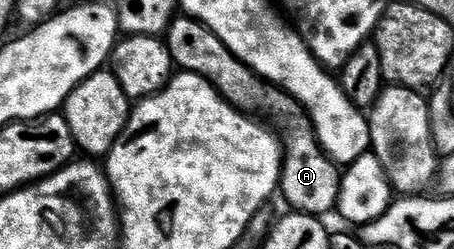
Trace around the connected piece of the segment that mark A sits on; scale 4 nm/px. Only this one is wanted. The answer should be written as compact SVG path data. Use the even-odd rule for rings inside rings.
M181 16L171 20L170 27L164 33L164 43L171 61L181 71L195 72L205 78L239 112L269 125L282 147L280 196L294 207L291 209L295 213L319 218L333 213L340 198L342 172L339 165L322 151L318 133L314 131L310 115L302 108L300 101L289 96L283 88L266 83L243 60L236 59L232 50L228 50L216 34L206 29L205 23L198 21L197 24Z

